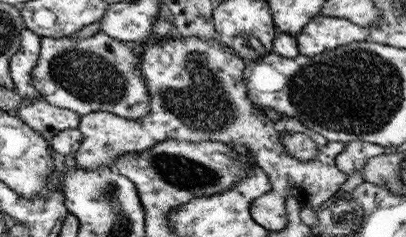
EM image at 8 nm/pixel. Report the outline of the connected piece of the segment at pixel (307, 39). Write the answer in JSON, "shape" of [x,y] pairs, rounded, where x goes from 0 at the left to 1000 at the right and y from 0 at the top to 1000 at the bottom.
{"shape":[[[776,68],[729,156],[736,232],[766,241],[865,177],[899,169],[899,118],[850,76]]]}

